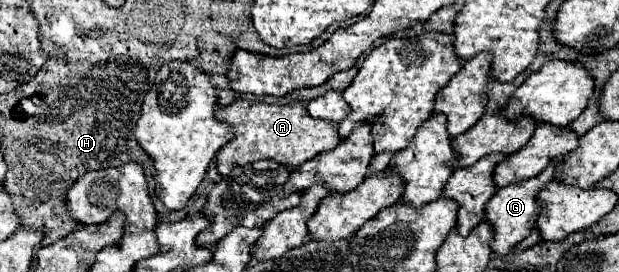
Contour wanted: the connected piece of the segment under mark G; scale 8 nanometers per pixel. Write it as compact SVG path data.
M548 167L544 169L538 177L534 179L528 179L528 181L520 181L520 183L512 183L508 187L502 187L498 189L494 195L492 195L492 201L486 203L486 209L484 209L484 221L488 225L492 225L494 229L494 241L492 241L492 251L496 255L508 255L522 239L526 239L530 235L530 231L534 229L534 223L536 223L536 217L540 213L540 203L536 201L536 193L548 183L552 181L552 173L554 173L554 167Z

